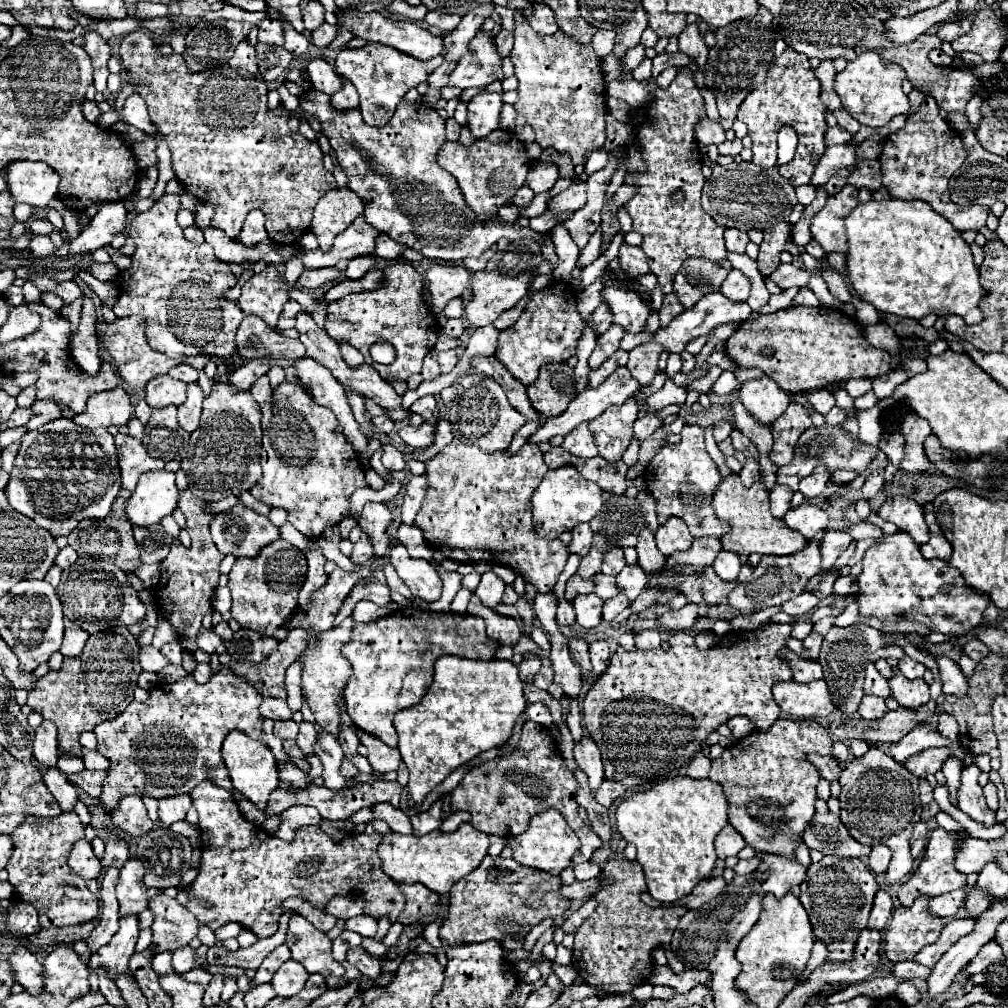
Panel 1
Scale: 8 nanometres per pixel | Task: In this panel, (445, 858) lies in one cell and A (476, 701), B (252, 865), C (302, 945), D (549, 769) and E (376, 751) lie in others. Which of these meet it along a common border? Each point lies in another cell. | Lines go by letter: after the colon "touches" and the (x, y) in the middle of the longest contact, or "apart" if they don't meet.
A: apart
B: touches (381, 863)
C: apart
D: touches (477, 829)
E: apart

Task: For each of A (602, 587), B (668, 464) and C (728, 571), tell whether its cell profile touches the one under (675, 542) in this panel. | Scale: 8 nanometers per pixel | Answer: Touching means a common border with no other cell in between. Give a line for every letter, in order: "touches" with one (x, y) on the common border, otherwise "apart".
A: apart
B: touches (684, 523)
C: apart

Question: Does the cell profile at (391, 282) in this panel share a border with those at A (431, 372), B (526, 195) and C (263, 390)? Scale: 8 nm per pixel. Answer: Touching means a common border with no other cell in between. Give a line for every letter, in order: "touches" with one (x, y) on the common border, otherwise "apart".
A: touches (424, 358)
B: apart
C: apart

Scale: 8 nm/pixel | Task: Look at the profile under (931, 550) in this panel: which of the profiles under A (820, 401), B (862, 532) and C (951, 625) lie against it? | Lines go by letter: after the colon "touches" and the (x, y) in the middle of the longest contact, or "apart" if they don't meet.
A: apart
B: apart
C: touches (931, 558)

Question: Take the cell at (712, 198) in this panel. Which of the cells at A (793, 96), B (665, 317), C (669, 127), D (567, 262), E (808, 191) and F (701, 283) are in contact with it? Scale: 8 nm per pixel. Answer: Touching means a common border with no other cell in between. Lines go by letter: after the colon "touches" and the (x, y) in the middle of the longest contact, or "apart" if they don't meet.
A: touches (777, 170)
B: apart
C: touches (706, 211)
D: apart
E: touches (796, 195)
F: apart

